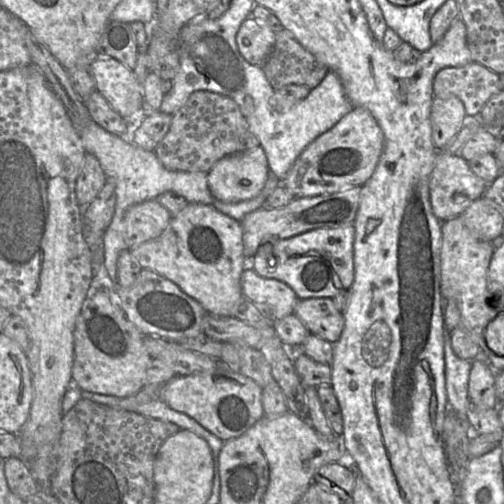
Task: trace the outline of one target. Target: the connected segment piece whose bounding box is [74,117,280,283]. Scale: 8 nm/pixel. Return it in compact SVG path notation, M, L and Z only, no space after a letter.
M87 117L85 125L78 129L74 126L81 143L87 153L94 155L106 178L113 179L115 182L116 204L110 224L103 234L104 242L104 267L108 277L113 283L117 281L117 261L120 253L128 249L124 233L124 215L126 210L137 203L146 200L156 199L161 193L173 191L183 196L188 203L200 203L211 205L221 213L241 222L246 214L265 206L267 197L273 190L280 185L280 180L269 169L268 177L262 191L255 198L226 203L216 199L210 192L207 183L206 172L183 172L166 169L154 151L145 150L133 144L129 138L122 138L112 134L99 126L91 117Z

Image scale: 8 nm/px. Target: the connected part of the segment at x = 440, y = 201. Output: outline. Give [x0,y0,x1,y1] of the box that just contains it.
[429,150,489,222]

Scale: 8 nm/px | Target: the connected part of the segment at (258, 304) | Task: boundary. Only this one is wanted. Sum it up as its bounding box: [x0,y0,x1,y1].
[241,267,298,321]

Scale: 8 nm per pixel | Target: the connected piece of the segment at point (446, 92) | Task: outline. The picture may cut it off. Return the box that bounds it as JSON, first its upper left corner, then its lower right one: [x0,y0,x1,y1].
[433,61,501,117]

